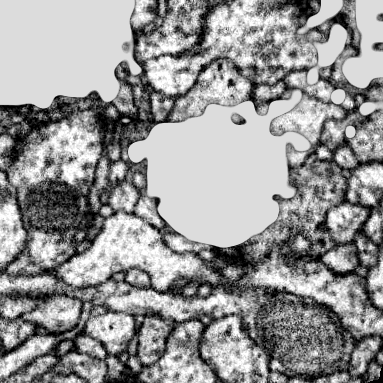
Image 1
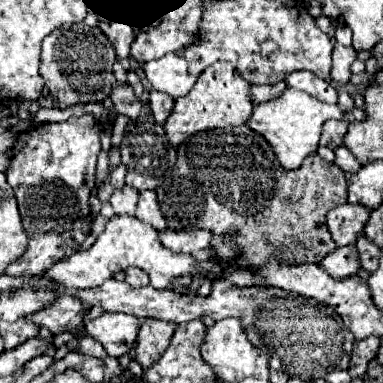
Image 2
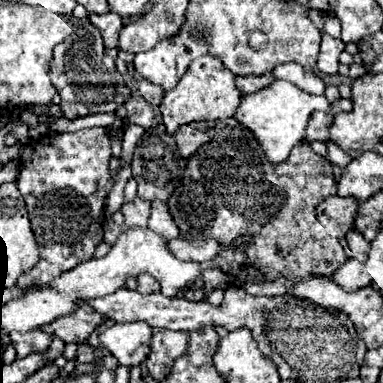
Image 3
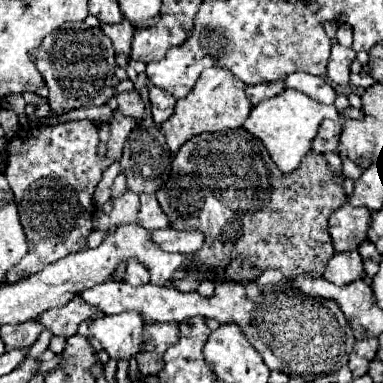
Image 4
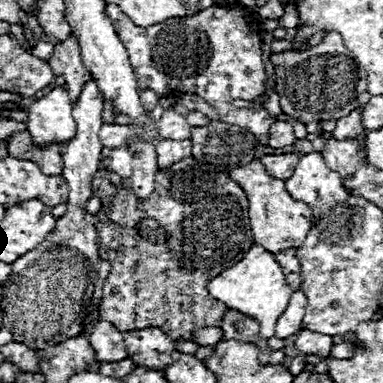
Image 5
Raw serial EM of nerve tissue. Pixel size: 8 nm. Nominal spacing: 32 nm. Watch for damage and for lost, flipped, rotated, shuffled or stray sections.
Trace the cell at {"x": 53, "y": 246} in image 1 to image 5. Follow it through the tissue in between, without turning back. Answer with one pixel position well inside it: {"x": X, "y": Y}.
{"x": 216, "y": 54}

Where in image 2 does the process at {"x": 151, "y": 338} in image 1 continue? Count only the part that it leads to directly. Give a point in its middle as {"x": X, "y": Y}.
{"x": 153, "y": 339}

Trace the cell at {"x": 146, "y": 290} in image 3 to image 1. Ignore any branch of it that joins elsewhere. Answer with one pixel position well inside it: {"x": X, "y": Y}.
{"x": 137, "y": 278}

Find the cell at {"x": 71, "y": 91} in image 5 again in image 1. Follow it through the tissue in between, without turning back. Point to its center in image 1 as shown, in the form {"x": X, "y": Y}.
{"x": 55, "y": 313}

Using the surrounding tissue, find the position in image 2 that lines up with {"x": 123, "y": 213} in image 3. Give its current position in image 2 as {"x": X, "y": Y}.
{"x": 112, "y": 204}

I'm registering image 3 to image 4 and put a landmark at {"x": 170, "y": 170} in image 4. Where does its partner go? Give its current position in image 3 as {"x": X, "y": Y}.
{"x": 181, "y": 179}

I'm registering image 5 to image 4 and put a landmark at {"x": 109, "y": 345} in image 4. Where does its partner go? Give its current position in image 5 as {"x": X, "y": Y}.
{"x": 41, "y": 104}

